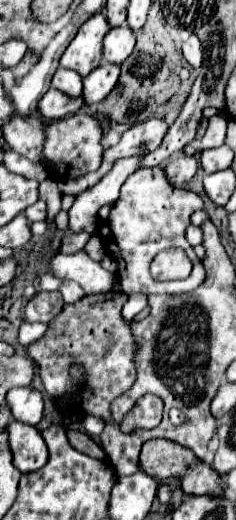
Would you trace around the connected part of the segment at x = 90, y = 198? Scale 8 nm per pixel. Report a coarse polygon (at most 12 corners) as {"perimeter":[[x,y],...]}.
{"perimeter":[[140,155],[116,161],[70,207],[72,231],[96,231],[100,207],[114,203]]}

